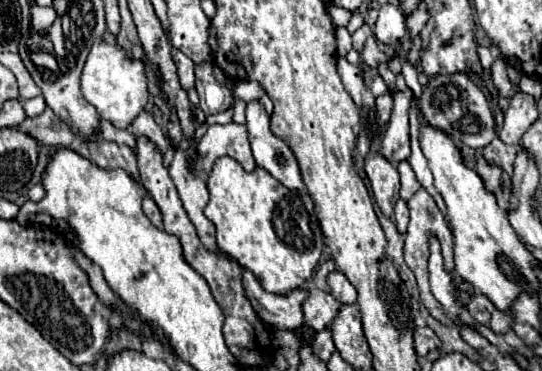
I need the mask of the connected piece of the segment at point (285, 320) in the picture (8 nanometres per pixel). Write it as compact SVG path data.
M245 270L243 274L243 286L255 312L261 316L261 320L267 326L275 330L295 330L303 324L301 304L305 302L305 296L307 296L305 288L293 290L289 296L283 298L283 296L265 292L249 270Z

